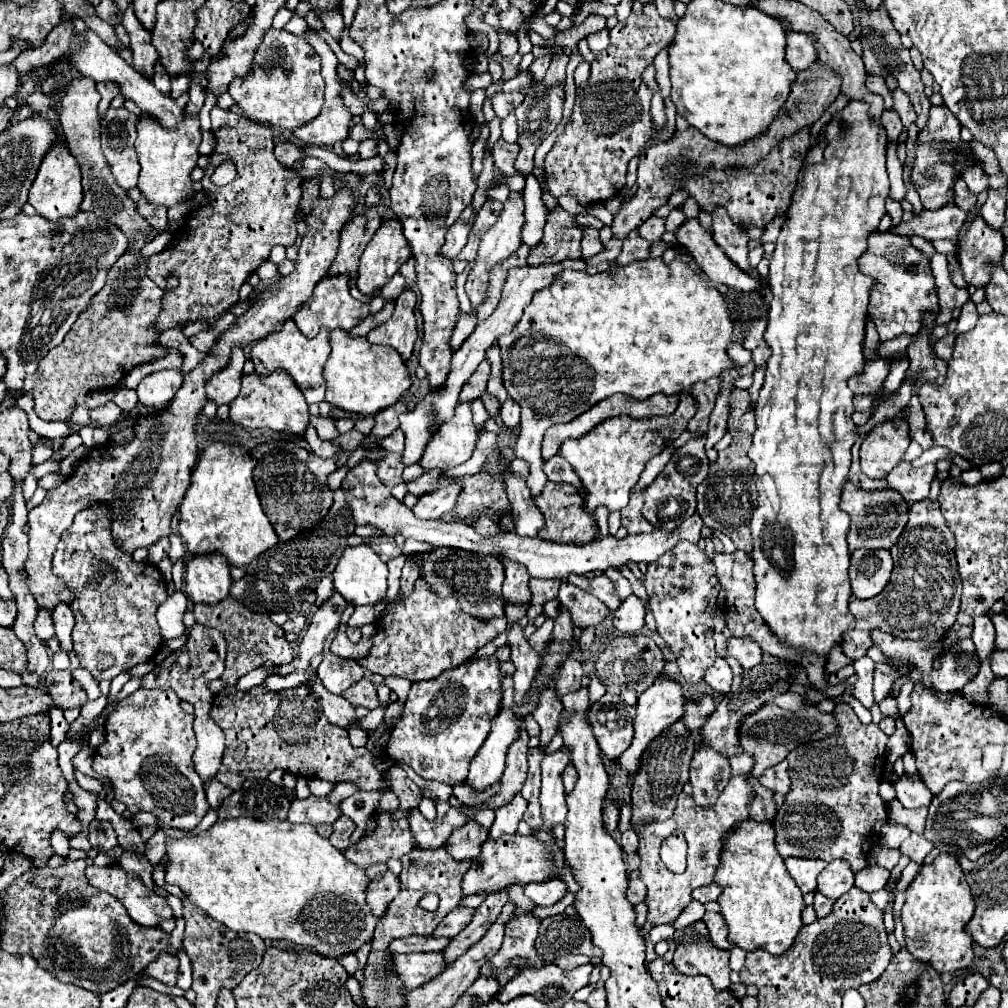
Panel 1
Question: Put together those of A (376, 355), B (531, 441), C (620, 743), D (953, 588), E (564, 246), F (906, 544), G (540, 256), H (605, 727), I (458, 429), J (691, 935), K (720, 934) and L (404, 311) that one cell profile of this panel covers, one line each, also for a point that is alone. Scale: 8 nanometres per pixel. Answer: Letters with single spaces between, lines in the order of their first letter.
A
B
C H
D F
E G
I
J
K
L

